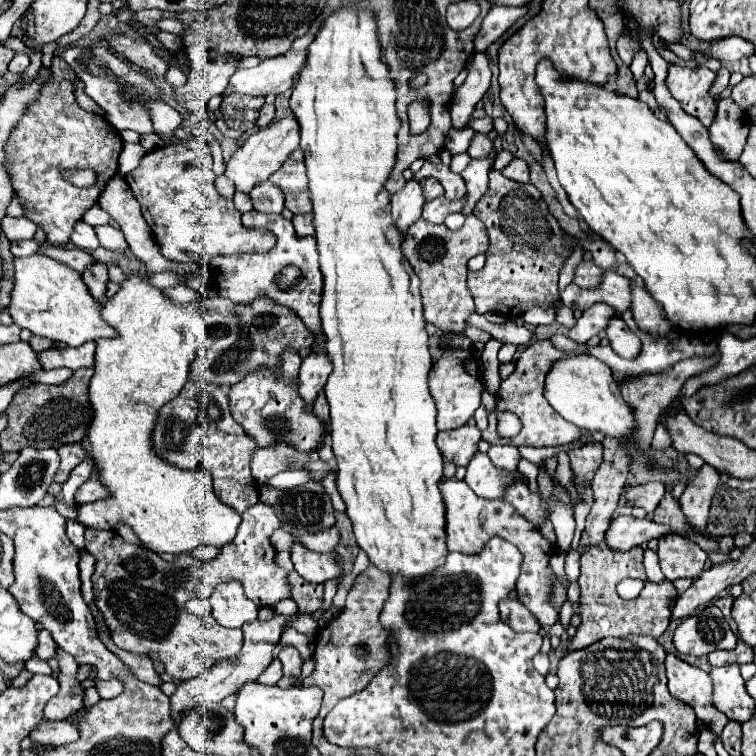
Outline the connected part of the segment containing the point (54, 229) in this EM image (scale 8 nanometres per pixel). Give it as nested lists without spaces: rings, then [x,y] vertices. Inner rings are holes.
[[[55,60],[51,80],[47,82],[47,86],[43,86],[41,96],[21,116],[19,124],[11,130],[11,136],[7,140],[7,170],[11,172],[11,186],[25,208],[25,218],[35,222],[35,226],[39,226],[47,234],[49,244],[69,242],[75,222],[81,220],[83,214],[97,202],[107,180],[117,174],[117,158],[123,148],[117,130],[111,128],[111,124],[103,116],[95,116],[75,102],[73,78],[75,72],[70,66],[64,60]],[[63,168],[91,168],[97,172],[97,184],[89,188],[75,188],[61,178]]]

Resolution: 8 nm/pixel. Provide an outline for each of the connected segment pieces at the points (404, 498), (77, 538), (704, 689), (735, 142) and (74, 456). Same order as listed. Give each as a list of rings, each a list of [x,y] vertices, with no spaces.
[[[345,6],[331,14],[323,28],[319,30],[317,38],[309,46],[309,58],[299,72],[295,80],[295,88],[291,94],[291,110],[299,120],[301,126],[301,148],[305,152],[305,164],[307,164],[307,176],[309,176],[309,190],[311,190],[311,200],[313,200],[313,226],[317,232],[317,248],[319,248],[319,262],[321,262],[321,272],[323,272],[323,302],[321,302],[321,324],[323,332],[327,336],[325,350],[329,354],[329,360],[333,364],[333,372],[327,380],[325,394],[331,406],[331,438],[333,438],[333,454],[337,458],[337,490],[341,498],[347,504],[347,516],[353,522],[353,532],[359,548],[369,556],[371,564],[393,578],[401,578],[403,584],[415,584],[429,576],[433,570],[443,566],[443,558],[449,554],[447,544],[445,544],[445,504],[443,496],[439,492],[439,480],[443,478],[443,456],[435,444],[437,436],[437,426],[435,426],[435,416],[437,408],[433,404],[429,386],[427,386],[427,376],[431,370],[431,354],[429,354],[429,336],[425,330],[425,320],[423,320],[423,302],[419,294],[419,278],[411,270],[409,262],[405,260],[401,252],[401,236],[399,230],[391,222],[391,206],[389,200],[391,196],[383,188],[389,172],[395,164],[395,152],[397,152],[397,130],[399,130],[399,118],[395,114],[395,84],[389,76],[387,64],[381,60],[381,44],[377,36],[377,26],[375,26],[375,16],[367,10],[357,10],[357,6]]]
[[[67,520],[65,526],[67,526],[67,536],[69,536],[71,544],[81,550],[83,548],[83,532],[85,532],[85,528],[75,520]]]
[[[667,654],[665,666],[667,666],[671,696],[681,702],[691,704],[697,718],[701,722],[705,722],[705,726],[709,730],[713,730],[715,734],[721,734],[727,724],[727,716],[723,716],[723,712],[719,712],[713,704],[711,676],[707,672],[683,662],[681,658],[677,658],[673,654]]]
[[[731,98],[719,100],[717,116],[709,128],[709,138],[713,148],[721,154],[721,160],[735,162],[739,160],[749,132],[749,120],[739,110]]]
[[[65,444],[65,446],[61,446],[57,452],[59,452],[59,456],[61,456],[61,464],[59,464],[59,472],[55,474],[55,482],[57,482],[57,484],[63,484],[63,482],[67,482],[71,470],[73,470],[77,464],[81,464],[87,454],[85,454],[85,450],[83,450],[81,444]]]

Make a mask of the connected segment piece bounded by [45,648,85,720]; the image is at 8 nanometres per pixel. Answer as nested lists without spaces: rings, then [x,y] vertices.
[[[61,648],[57,650],[57,658],[59,658],[61,690],[57,698],[45,706],[45,714],[49,716],[49,720],[65,720],[75,710],[83,708],[83,698],[85,698],[85,688],[75,678],[79,664],[69,654],[65,654]]]

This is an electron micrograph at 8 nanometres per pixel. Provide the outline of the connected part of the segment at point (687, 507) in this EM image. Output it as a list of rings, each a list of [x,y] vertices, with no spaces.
[[[703,466],[681,496],[681,512],[685,514],[687,524],[695,532],[703,532],[707,526],[707,512],[711,506],[711,498],[717,488],[717,470],[711,466]]]

